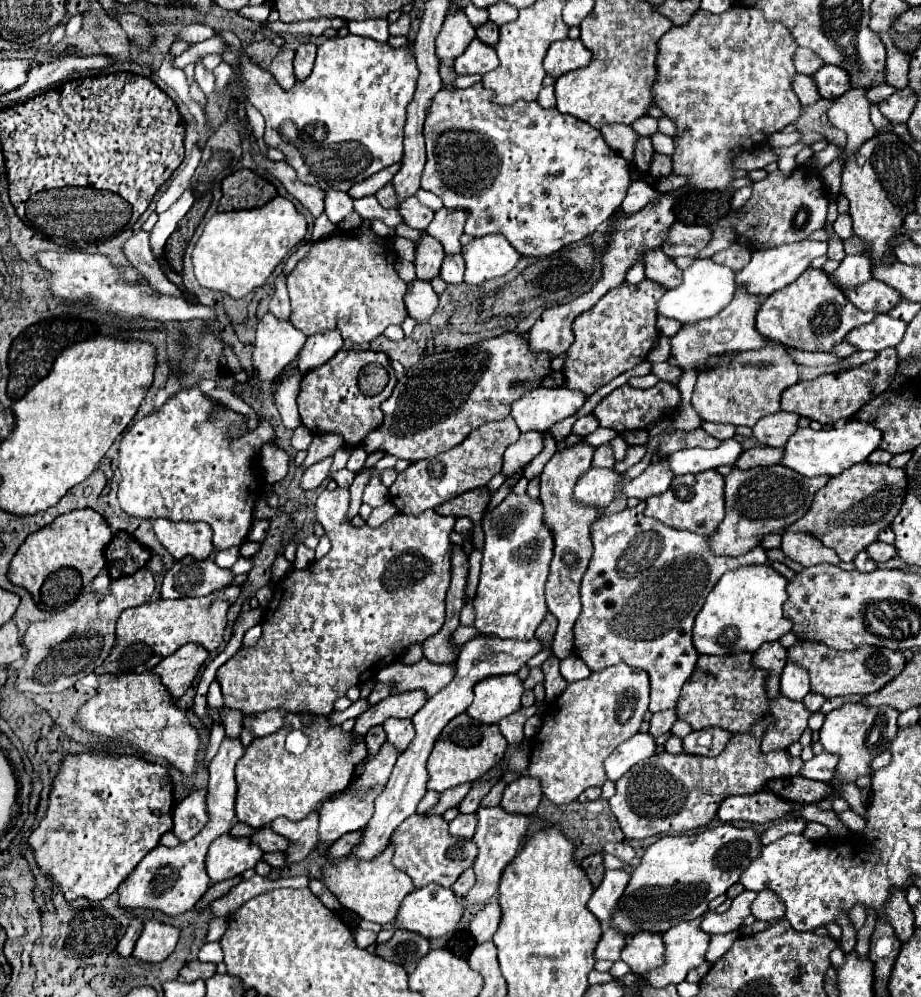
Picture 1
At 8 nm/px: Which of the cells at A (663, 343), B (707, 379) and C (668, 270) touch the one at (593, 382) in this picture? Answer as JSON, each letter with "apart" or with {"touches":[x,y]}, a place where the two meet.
{"A":{"touches":[651,348]},"B":"apart","C":{"touches":[657,282]}}

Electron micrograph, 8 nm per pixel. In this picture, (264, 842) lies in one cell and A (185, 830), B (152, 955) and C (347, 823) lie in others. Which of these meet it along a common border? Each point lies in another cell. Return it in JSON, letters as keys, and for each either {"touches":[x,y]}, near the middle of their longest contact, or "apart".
{"A":"apart","B":"apart","C":"apart"}

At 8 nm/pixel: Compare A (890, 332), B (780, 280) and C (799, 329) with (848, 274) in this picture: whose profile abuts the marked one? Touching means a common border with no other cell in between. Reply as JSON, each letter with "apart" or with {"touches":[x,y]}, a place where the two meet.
{"A":"apart","B":"apart","C":{"touches":[836,283]}}

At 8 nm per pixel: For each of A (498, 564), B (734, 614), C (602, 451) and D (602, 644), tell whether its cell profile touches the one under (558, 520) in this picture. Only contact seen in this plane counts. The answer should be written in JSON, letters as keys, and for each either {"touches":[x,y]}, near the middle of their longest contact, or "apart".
{"A":{"touches":[553,552]},"B":"apart","C":{"touches":[593,456]},"D":{"touches":[581,582]}}

